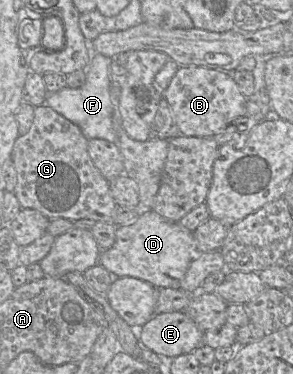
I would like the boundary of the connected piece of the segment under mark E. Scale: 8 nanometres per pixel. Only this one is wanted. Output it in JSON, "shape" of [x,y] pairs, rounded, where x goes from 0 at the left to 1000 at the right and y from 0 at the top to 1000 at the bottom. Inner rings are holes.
{"shape":[[[621,829],[526,842],[474,880],[474,914],[584,957],[659,944],[689,922],[696,888]]]}

